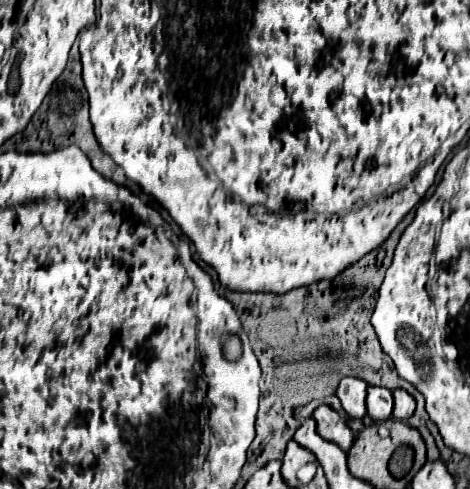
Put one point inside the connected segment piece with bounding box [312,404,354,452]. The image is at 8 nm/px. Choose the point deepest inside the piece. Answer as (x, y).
(332, 426)

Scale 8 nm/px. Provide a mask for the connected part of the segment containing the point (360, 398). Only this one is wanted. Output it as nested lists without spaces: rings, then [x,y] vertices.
[[[342,378],[336,396],[350,418],[366,416],[366,382],[362,378]]]

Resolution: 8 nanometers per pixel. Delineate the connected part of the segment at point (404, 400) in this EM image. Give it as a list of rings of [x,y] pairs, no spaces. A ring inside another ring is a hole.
[[[394,390],[394,418],[408,420],[416,410],[416,400],[406,390]]]

